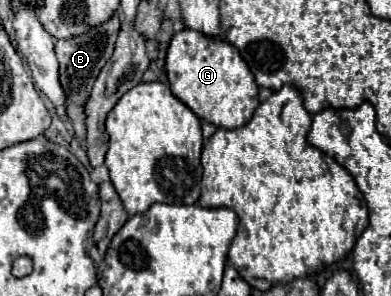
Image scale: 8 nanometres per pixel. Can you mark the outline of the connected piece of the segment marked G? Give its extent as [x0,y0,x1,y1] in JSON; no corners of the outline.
[166,28,260,128]

